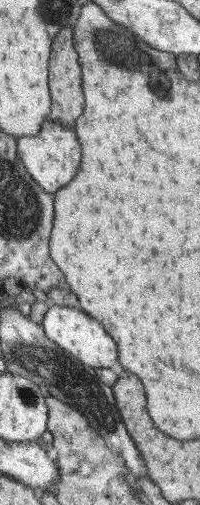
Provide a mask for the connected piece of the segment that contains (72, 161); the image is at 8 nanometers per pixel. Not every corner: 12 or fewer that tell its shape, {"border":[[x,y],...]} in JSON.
{"border":[[50,117],[18,152],[40,187],[55,195],[78,175],[76,131]]}

